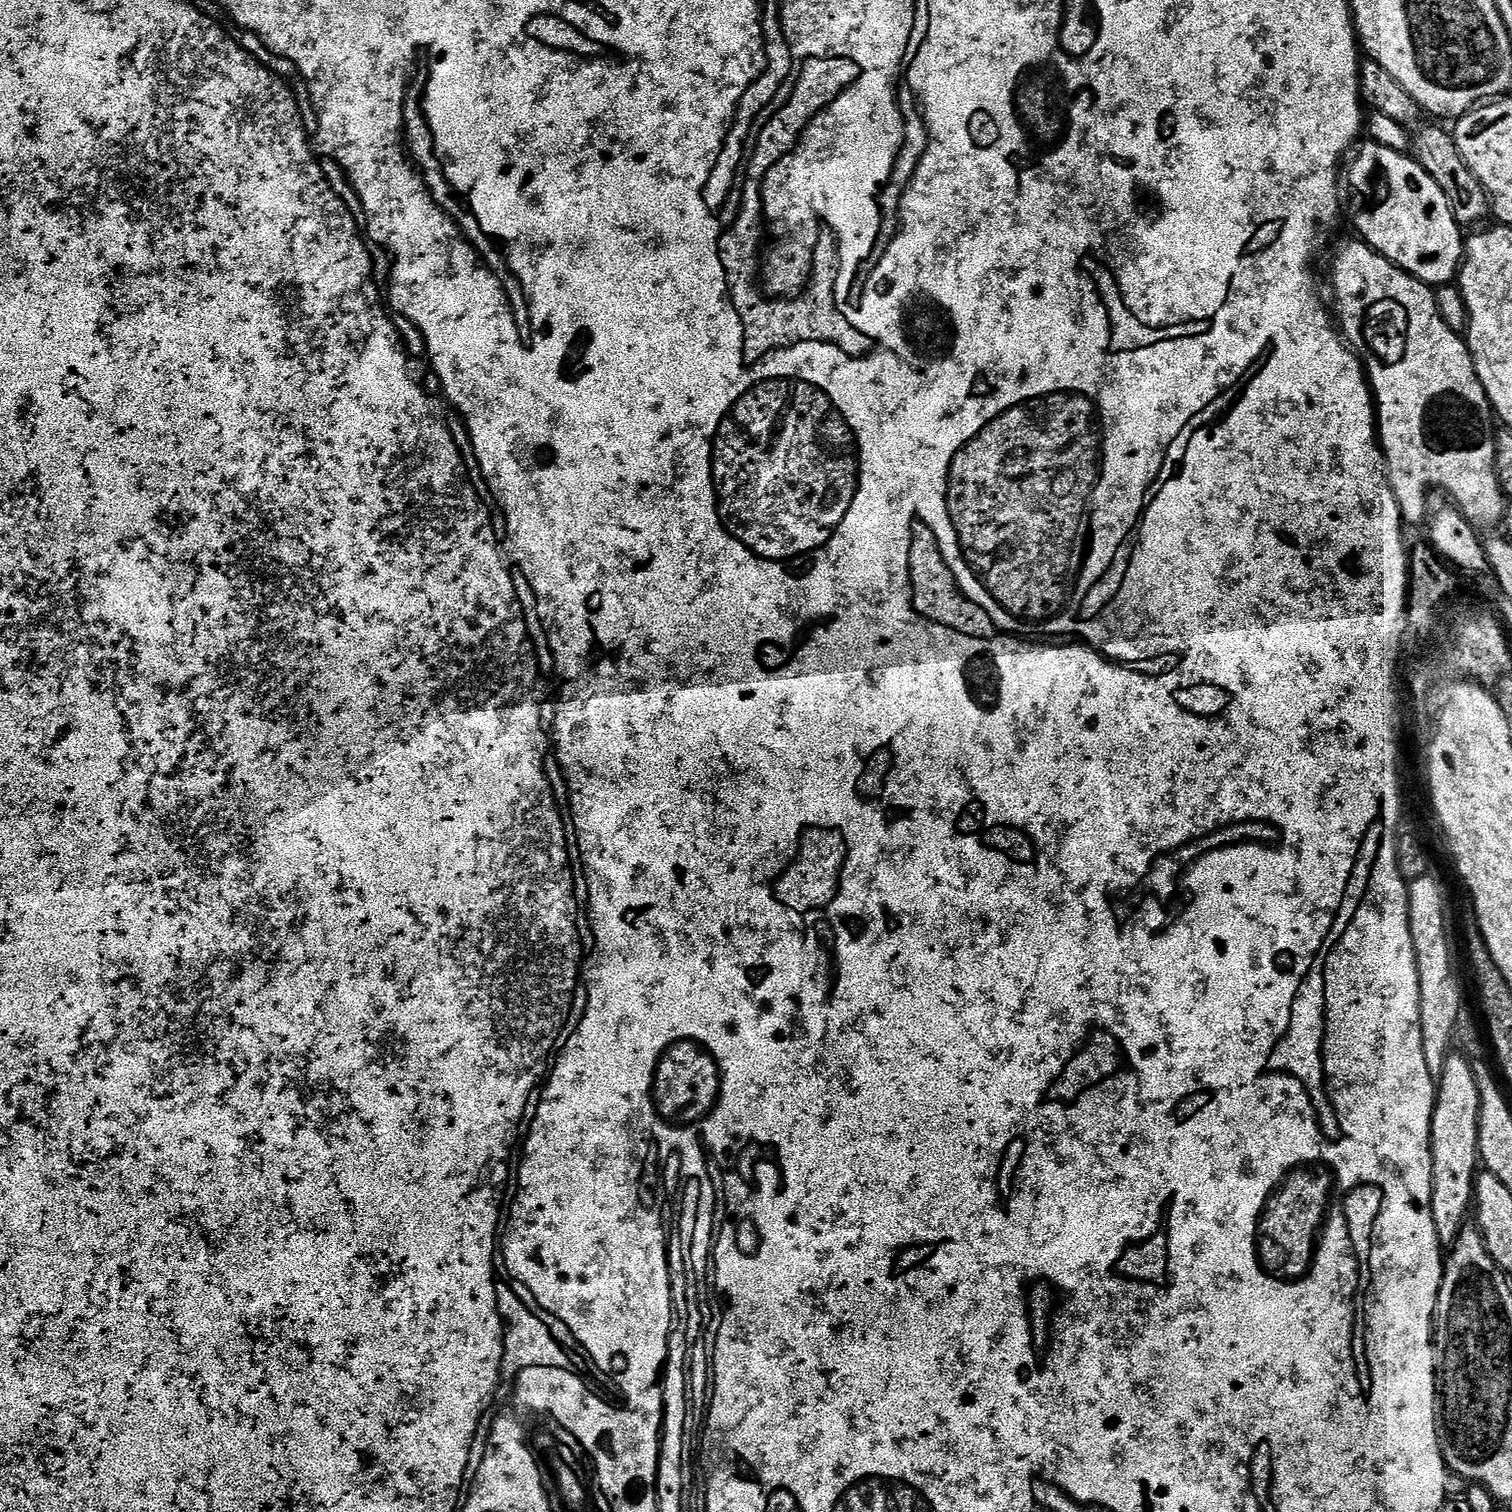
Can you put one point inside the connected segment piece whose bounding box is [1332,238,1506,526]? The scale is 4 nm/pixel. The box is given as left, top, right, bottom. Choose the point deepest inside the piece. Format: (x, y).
(1434, 419)

